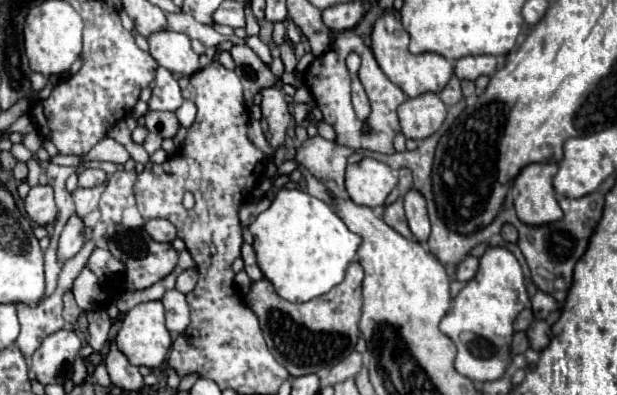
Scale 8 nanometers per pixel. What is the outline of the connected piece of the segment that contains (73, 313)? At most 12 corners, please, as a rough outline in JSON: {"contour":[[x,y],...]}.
{"contour":[[72,291],[64,295],[64,319],[74,323],[84,311]]}

